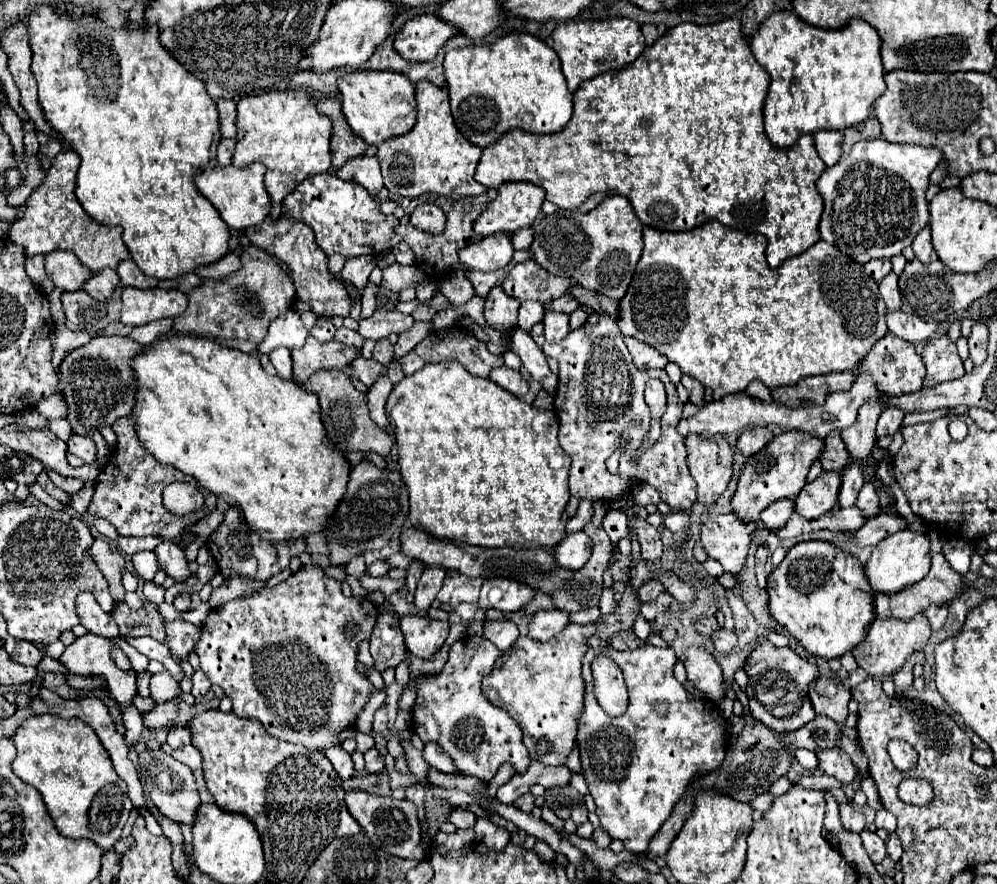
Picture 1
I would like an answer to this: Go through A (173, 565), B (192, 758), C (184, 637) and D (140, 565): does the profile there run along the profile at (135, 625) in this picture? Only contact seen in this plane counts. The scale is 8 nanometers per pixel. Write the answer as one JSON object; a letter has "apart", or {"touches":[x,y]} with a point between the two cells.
{"A":"apart","B":"apart","C":{"touches":[164,631]},"D":"apart"}

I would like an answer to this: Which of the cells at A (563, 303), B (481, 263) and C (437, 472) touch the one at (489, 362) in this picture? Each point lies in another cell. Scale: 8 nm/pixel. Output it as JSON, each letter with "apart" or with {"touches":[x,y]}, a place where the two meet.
{"A":"apart","B":"apart","C":{"touches":[449,360]}}

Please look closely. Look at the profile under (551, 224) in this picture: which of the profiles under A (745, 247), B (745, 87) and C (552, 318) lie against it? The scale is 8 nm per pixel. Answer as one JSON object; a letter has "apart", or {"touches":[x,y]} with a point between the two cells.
{"A":{"touches":[637,263]},"B":{"touches":[601,202]},"C":"apart"}

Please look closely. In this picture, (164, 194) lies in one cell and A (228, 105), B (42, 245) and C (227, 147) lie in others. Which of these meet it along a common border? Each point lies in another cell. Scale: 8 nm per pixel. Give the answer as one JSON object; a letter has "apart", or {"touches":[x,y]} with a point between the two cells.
{"A":{"touches":[218,118]},"B":{"touches":[87,212]},"C":{"touches":[216,146]}}

